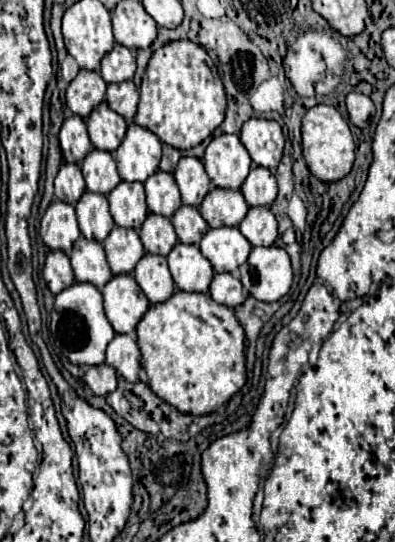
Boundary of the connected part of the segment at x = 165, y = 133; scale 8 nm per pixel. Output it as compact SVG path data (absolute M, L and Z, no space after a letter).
M179 39L153 51L139 89L141 101L135 123L151 129L161 141L177 149L199 145L223 123L225 89L219 75L211 69L211 57L199 43Z

